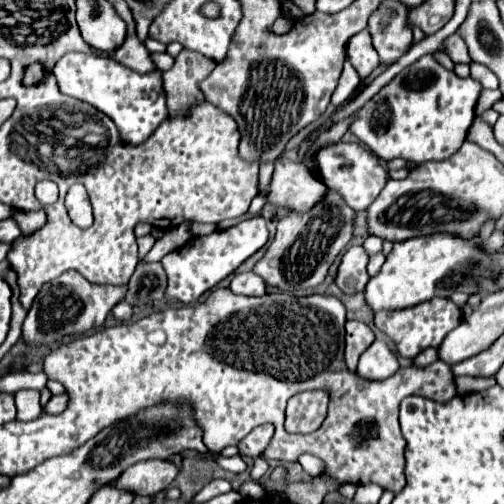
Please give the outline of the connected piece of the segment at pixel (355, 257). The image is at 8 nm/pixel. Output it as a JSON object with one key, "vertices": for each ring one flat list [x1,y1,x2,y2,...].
{"vertices":[[350,246,344,252,342,264,338,268,338,276,336,276,338,288,346,294,362,292,368,278,370,278,366,272,366,264,368,264,366,250,362,246]]}

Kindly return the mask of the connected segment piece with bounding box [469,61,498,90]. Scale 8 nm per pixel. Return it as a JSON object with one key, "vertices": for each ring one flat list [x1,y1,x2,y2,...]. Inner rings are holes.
{"vertices":[[470,62,470,74,484,86,484,88,490,88,490,90,496,90,498,88,498,78,494,78,492,70,488,70,486,66,480,66,476,62]]}

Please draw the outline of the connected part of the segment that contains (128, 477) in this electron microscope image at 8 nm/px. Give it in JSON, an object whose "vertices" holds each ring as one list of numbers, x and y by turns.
{"vertices":[[144,460,124,470,112,484,118,490,132,490,140,496,154,496,178,476,178,468,168,460]]}

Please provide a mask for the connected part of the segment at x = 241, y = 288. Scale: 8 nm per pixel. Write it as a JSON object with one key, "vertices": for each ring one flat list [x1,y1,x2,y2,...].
{"vertices":[[244,272,244,274,234,276,230,290,234,294,244,294,244,296,262,296,262,294,266,294,266,284,258,274]]}

